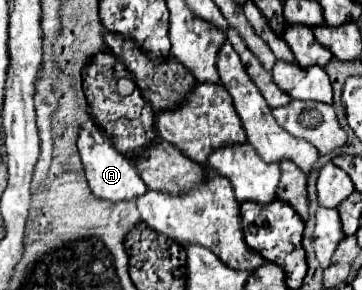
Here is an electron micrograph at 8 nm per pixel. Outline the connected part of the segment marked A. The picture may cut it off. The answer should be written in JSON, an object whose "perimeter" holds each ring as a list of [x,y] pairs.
{"perimeter":[[[88,118],[82,126],[80,126],[80,134],[78,134],[78,152],[82,158],[82,166],[86,172],[86,180],[90,190],[98,196],[98,198],[106,198],[112,202],[120,202],[120,200],[132,200],[140,194],[144,194],[148,188],[142,182],[136,166],[132,164],[132,160],[124,154],[120,154],[112,140],[104,134],[104,130],[92,120]]]}

